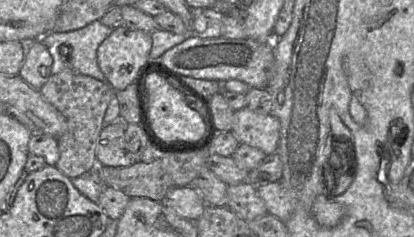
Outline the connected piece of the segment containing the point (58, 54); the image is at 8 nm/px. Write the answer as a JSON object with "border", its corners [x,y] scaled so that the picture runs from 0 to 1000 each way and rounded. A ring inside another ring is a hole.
{"border":[[[242,84],[164,135],[118,135],[97,160],[126,245],[126,312],[171,287],[181,308],[213,316],[246,346],[258,333],[234,262],[242,186],[273,135]]]}

